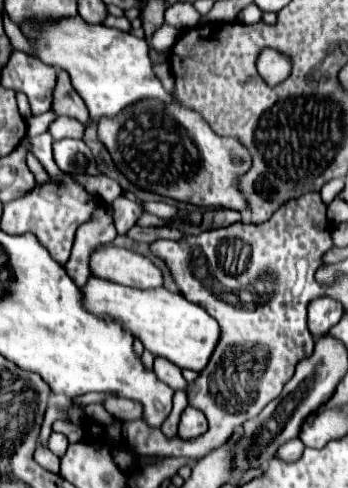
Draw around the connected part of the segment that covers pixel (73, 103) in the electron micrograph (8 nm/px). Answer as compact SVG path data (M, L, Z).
M58 71L58 85L54 91L54 105L52 111L56 111L56 115L68 115L78 119L80 123L88 123L88 109L86 103L82 101L82 97L76 93L76 89L70 83L70 75L66 71Z

